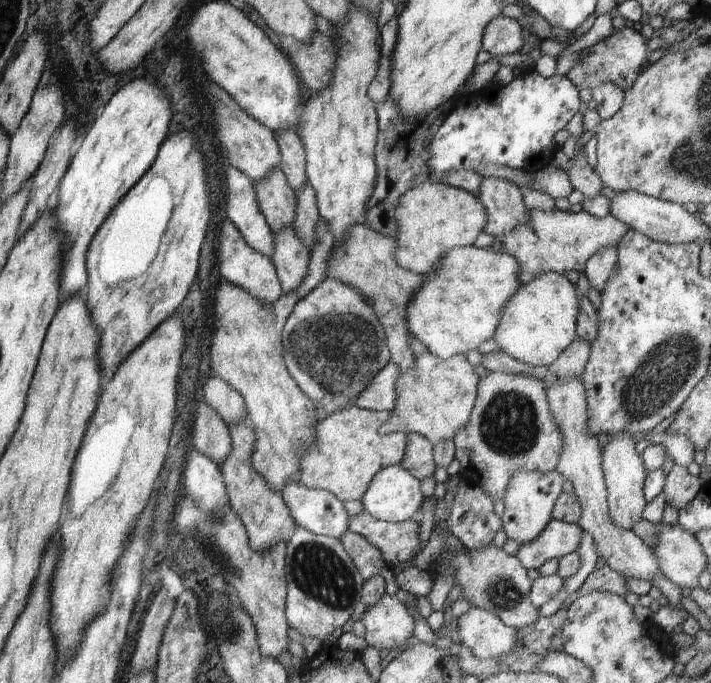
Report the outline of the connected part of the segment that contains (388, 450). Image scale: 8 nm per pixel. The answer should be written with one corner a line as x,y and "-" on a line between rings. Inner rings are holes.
352,405
351,407
346,407
337,410
336,412
330,413
323,420
316,422
314,427
315,439
309,444
309,447
300,447
296,453
299,464
299,482
311,489
322,489
331,492
335,497
338,497
338,500
340,500
340,502
345,502
347,500
360,501
363,492
367,491
369,482
372,480
372,477
383,468
389,467
390,465
399,465
402,457
404,456
405,446
407,443
407,436
404,433
388,433
383,435
379,432
379,426
381,424
384,424
384,421
388,420
388,418
390,418
390,415
390,411
369,411

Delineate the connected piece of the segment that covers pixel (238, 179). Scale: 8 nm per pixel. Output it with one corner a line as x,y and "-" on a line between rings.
229,165
224,172
224,198
227,199
226,212
230,222
241,232
244,240
270,260
273,255
272,230
258,208
253,187
243,172

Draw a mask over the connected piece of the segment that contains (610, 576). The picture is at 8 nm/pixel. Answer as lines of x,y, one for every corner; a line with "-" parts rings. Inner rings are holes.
604,565
600,569
594,569
588,575
580,590
578,590
578,596
585,595
586,593
590,594
594,591
614,593
621,597
628,592
624,576
608,565

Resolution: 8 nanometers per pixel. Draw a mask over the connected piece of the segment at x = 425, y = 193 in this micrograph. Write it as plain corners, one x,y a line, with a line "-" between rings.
428,180
410,188
398,199
395,219
397,247
394,249
394,260
402,268
426,276
434,272
446,251
474,244
478,234
483,231
487,214
475,194

